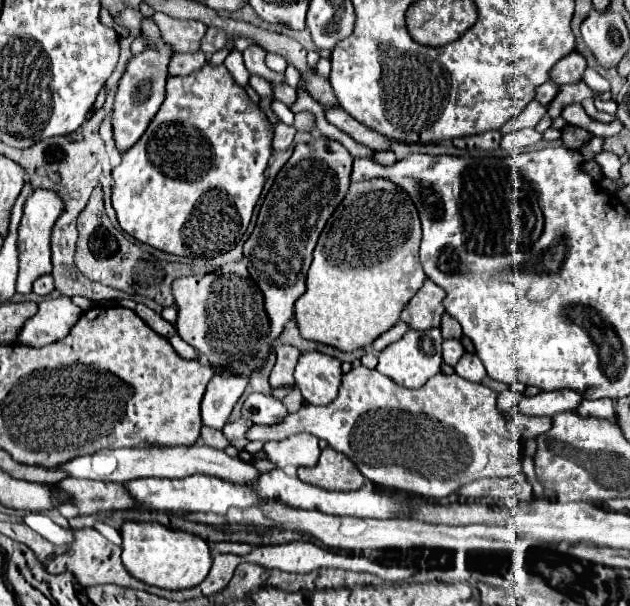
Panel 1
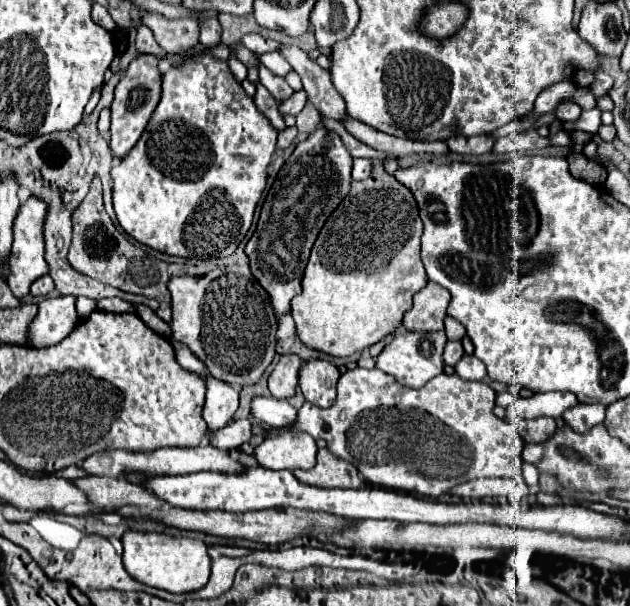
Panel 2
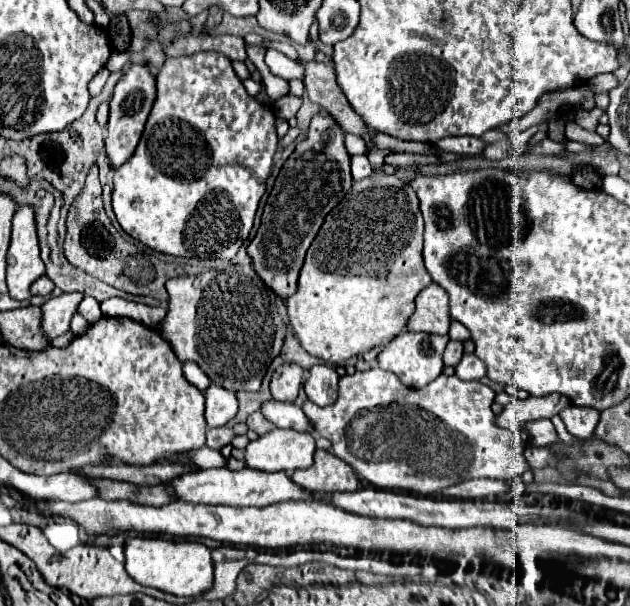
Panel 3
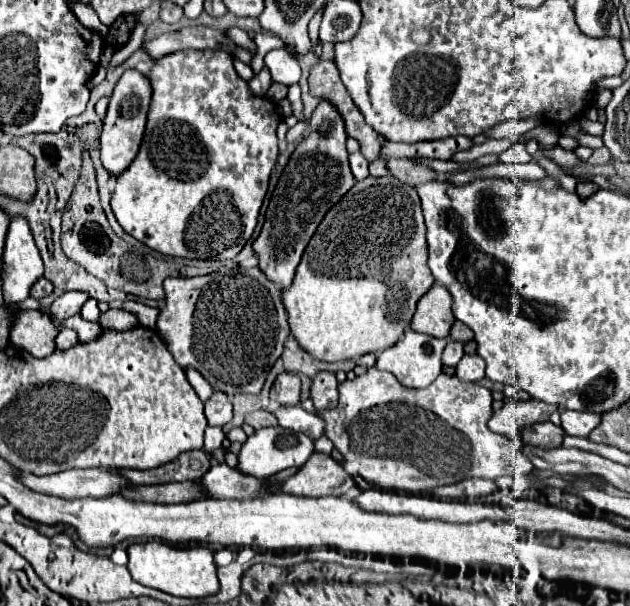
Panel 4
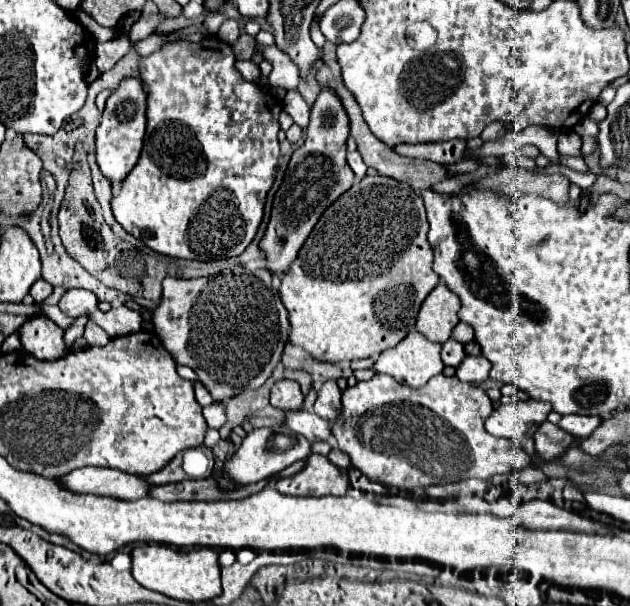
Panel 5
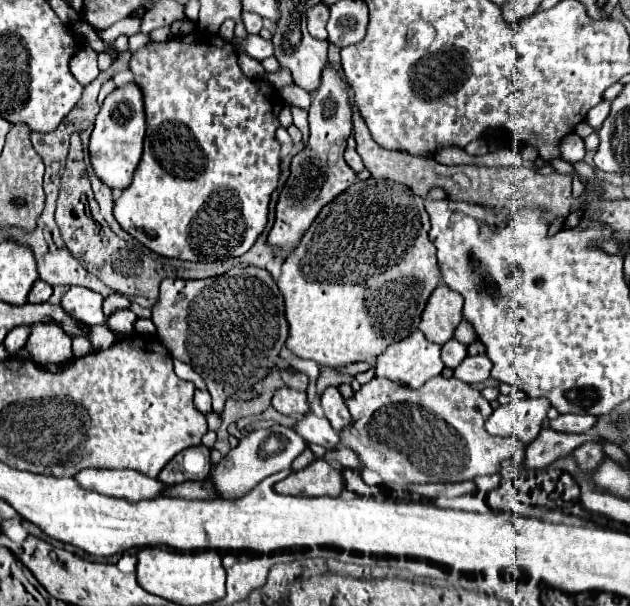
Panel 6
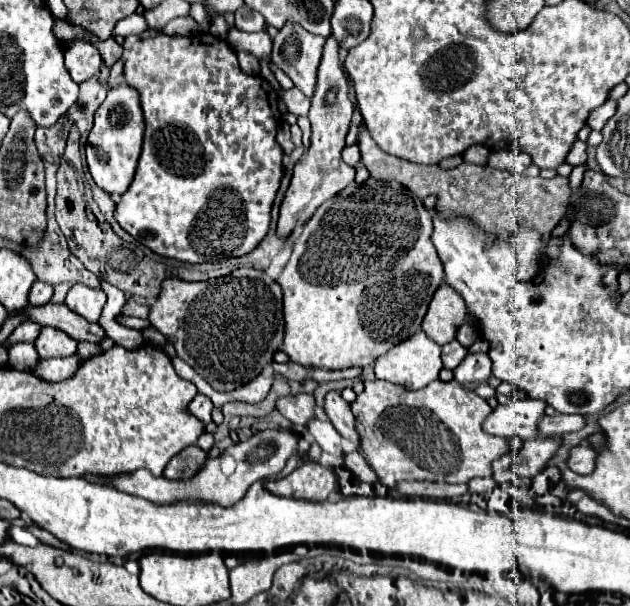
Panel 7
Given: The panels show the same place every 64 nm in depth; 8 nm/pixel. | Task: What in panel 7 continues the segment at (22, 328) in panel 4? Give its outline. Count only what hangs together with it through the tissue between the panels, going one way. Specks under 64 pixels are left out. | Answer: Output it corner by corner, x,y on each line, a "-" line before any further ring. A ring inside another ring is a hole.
42,328
38,338
34,340
36,352
42,358
66,358
76,352
76,340
72,340
68,334
62,334
62,330
54,328

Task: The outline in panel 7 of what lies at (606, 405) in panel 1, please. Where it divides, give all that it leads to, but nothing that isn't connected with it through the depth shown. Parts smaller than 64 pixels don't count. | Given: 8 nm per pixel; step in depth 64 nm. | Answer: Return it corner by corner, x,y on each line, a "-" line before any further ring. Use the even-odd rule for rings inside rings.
556,414
556,416
544,416
538,424
540,436
564,436
570,432
578,432
586,426
586,418
582,416
570,416
570,414

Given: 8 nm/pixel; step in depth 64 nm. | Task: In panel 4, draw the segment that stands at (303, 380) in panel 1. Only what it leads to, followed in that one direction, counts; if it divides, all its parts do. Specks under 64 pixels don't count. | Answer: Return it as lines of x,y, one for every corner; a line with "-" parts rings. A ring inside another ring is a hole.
318,372
310,386
310,400
316,408
326,410
338,404
338,380
332,372

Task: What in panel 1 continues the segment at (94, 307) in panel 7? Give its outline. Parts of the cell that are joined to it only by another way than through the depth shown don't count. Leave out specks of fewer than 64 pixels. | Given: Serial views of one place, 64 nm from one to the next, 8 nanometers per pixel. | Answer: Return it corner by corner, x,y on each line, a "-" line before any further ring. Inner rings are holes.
60,296
56,300
44,300
40,302
40,310
24,322
22,330
18,332
16,344
46,346
62,340
78,318
80,308
72,304
70,298

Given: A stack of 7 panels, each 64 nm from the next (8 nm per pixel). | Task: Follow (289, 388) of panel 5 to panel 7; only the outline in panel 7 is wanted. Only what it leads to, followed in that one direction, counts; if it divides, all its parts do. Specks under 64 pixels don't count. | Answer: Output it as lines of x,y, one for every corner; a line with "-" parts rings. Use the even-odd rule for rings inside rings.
288,394
276,400
276,410
298,426
306,426
314,418
314,396
312,394

